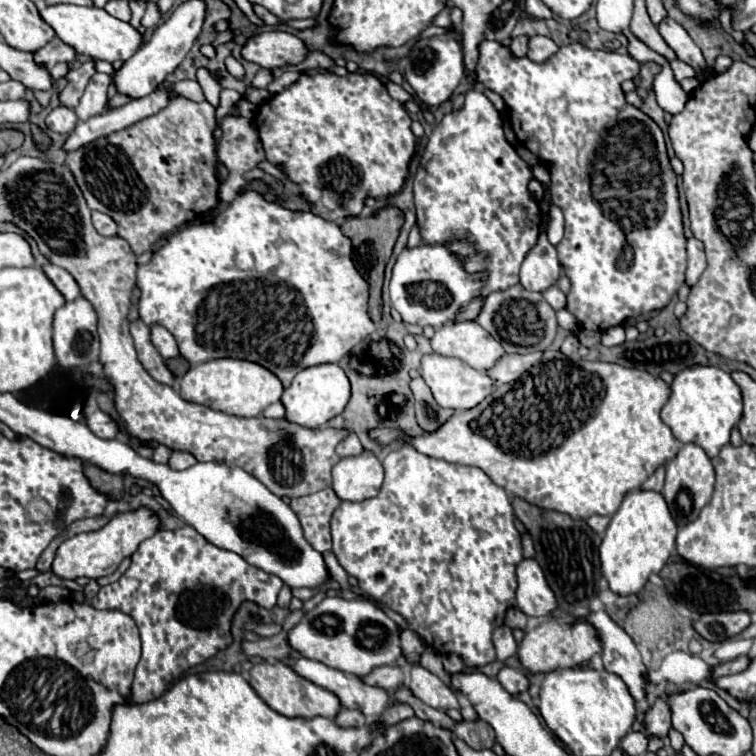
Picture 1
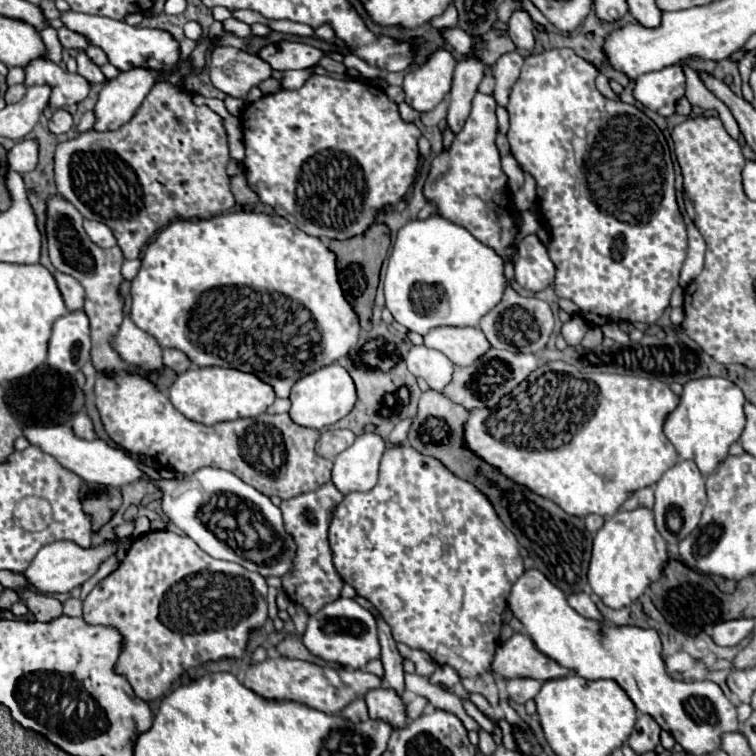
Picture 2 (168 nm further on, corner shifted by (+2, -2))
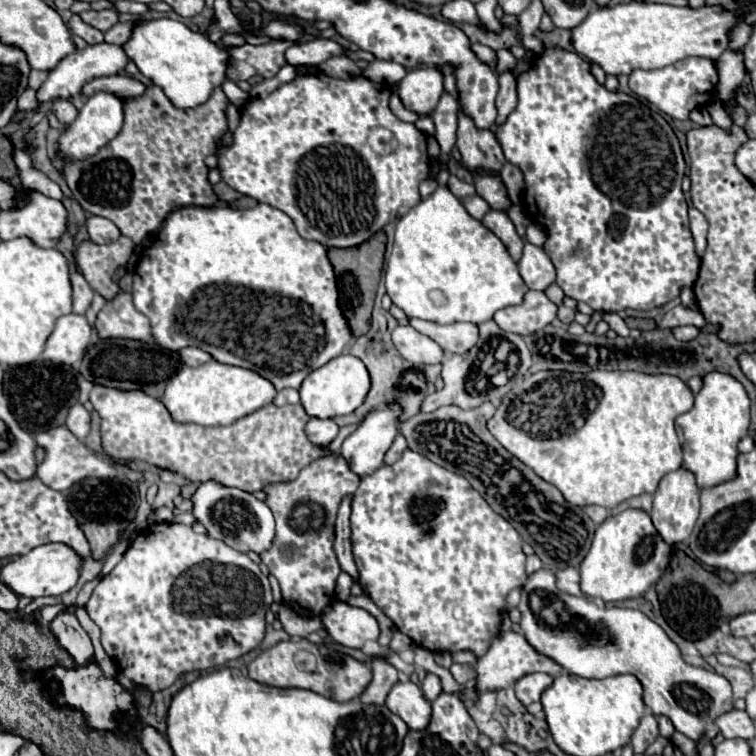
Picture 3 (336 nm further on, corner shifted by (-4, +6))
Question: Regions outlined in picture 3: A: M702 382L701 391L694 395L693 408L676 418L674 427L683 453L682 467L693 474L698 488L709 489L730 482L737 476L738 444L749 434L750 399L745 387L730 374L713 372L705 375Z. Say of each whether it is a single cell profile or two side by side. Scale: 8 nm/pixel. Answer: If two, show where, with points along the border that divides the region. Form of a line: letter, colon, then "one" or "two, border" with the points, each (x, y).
A: one

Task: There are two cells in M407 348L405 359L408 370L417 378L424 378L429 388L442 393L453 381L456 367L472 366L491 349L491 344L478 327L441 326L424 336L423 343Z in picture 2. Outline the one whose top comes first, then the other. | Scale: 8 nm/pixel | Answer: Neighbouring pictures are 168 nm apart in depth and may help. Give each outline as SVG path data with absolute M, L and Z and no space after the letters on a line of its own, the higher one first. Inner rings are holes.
M441 326L424 336L423 345L445 354L456 367L472 366L491 349L478 327Z
M413 343L411 350L407 348L405 359L408 370L417 378L424 378L429 388L442 393L453 381L456 364L445 354L427 348L423 343Z

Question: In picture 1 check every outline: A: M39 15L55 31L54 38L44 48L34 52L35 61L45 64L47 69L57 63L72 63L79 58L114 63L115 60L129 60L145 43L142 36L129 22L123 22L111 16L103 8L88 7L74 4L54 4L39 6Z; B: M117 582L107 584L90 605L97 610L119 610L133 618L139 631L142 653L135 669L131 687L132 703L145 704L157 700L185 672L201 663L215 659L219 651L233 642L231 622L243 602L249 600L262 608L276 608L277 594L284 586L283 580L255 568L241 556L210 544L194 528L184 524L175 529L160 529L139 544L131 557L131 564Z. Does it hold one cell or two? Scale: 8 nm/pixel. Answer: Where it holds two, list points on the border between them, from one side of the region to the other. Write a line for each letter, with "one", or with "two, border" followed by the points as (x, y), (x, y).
A: two, border (55, 35), (71, 46), (79, 57)
B: one

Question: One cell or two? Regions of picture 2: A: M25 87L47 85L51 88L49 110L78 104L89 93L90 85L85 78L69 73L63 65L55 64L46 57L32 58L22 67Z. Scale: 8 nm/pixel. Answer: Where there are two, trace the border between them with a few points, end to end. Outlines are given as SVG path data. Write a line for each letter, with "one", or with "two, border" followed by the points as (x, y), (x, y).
A: one

